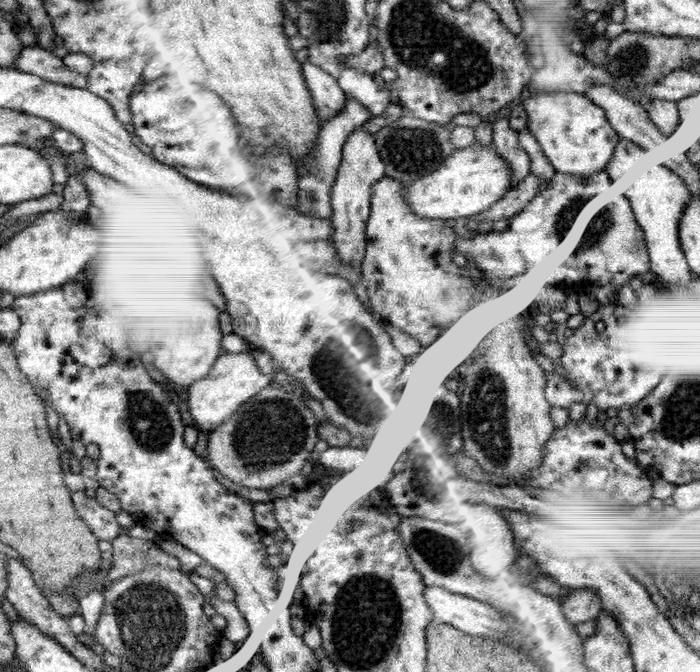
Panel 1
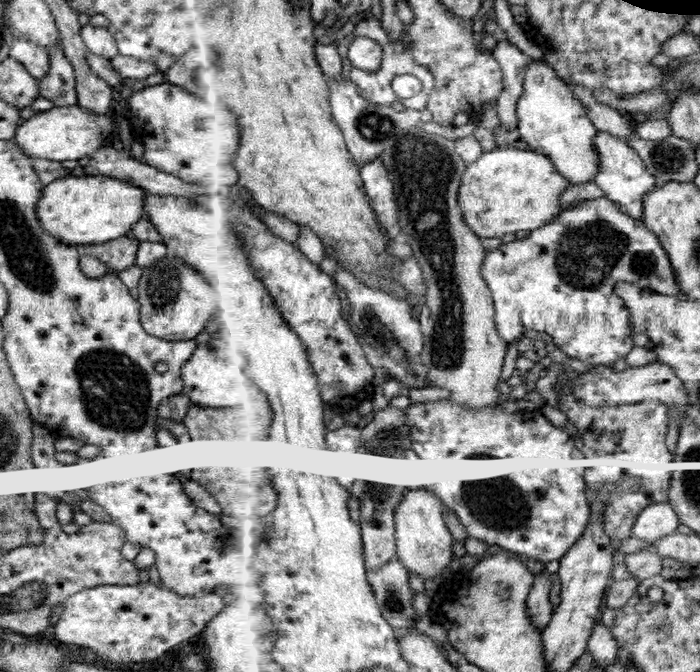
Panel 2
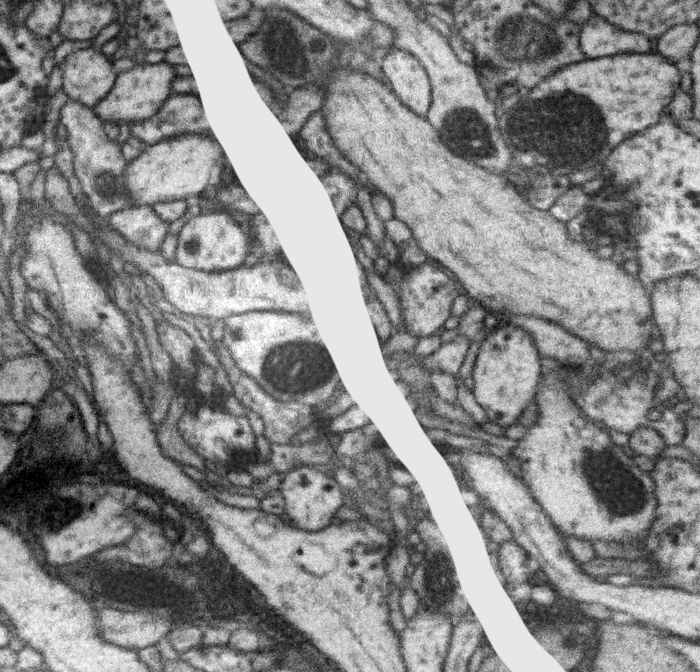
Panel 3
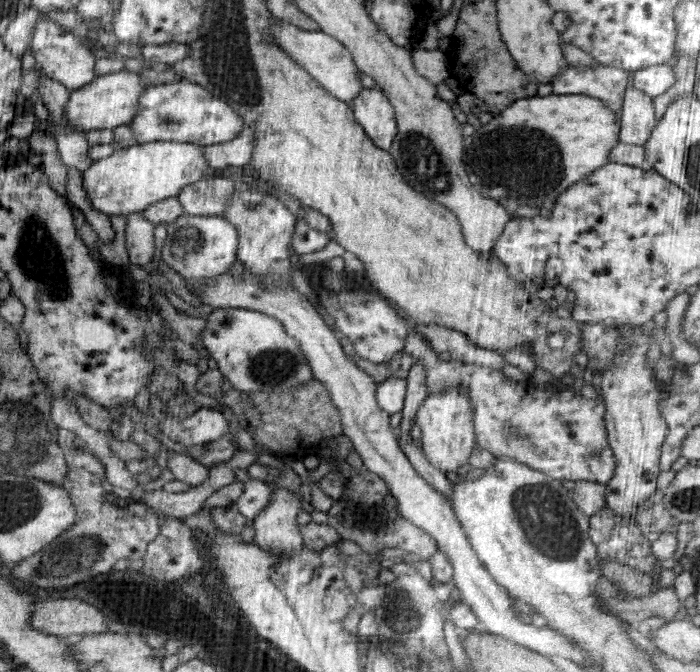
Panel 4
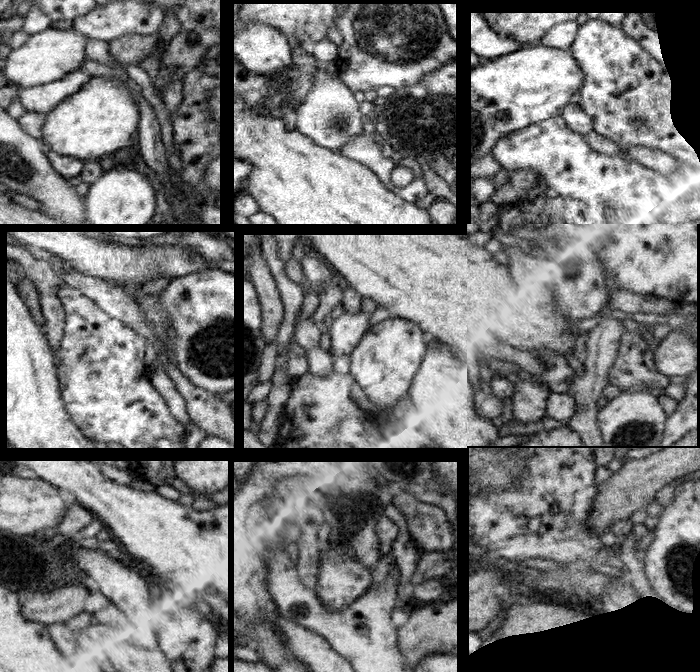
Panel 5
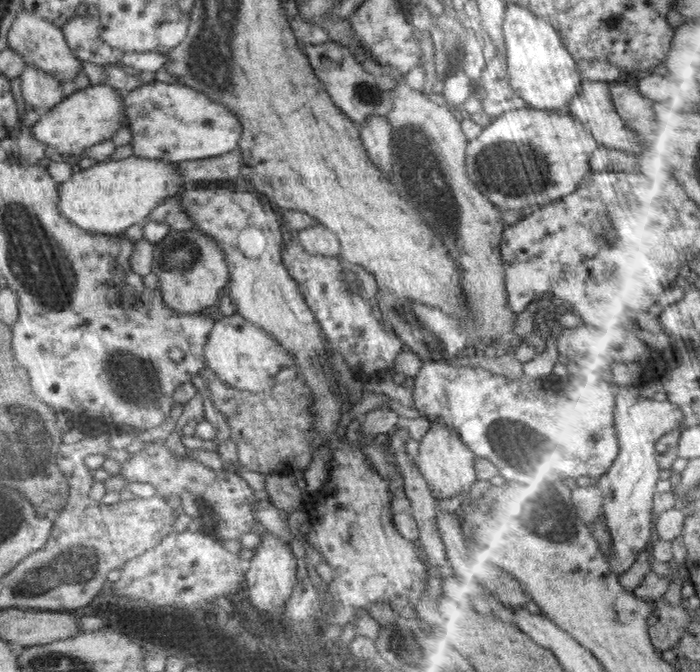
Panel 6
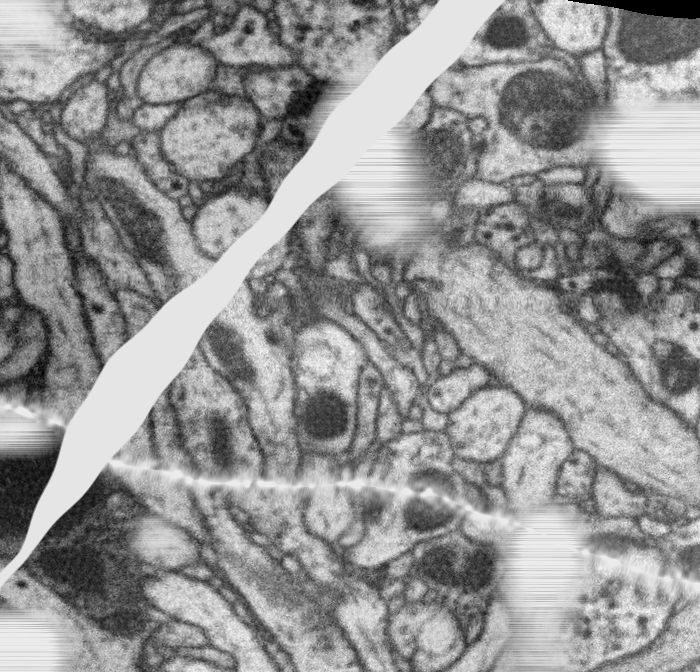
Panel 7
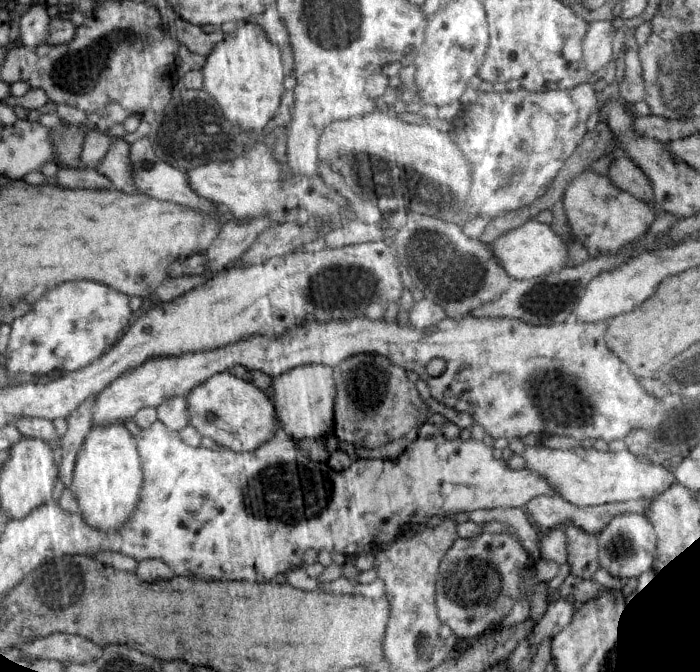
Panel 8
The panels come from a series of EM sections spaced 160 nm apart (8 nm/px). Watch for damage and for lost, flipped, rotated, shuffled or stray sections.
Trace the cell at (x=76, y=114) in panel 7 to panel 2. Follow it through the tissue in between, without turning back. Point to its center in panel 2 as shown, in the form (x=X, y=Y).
(x=30, y=16)

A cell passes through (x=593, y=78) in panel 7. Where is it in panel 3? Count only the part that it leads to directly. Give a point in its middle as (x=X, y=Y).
(x=598, y=39)

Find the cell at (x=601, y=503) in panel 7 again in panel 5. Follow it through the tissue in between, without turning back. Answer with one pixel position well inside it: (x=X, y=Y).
(x=530, y=402)

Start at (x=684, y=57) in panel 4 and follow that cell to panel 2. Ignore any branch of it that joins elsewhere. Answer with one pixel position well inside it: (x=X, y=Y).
(x=674, y=159)

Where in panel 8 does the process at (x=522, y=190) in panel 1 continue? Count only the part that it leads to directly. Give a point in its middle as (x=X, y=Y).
(x=275, y=28)

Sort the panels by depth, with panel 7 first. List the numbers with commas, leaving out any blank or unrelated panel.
7, 5, 3, 4, 6, 2, 8, 1

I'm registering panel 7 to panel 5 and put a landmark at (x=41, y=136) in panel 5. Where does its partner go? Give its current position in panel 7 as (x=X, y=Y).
(x=144, y=160)

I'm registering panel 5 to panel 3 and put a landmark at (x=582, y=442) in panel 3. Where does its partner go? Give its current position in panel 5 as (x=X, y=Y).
(x=467, y=417)

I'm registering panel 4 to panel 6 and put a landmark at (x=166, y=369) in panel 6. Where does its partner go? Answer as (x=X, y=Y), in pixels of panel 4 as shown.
(x=170, y=361)

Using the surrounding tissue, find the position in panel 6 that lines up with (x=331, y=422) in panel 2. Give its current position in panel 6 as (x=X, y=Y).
(x=356, y=407)

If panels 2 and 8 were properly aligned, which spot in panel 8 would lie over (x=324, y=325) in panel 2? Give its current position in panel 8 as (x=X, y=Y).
(x=306, y=276)

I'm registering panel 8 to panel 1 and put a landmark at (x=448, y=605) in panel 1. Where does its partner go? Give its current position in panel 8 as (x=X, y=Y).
(x=582, y=317)

